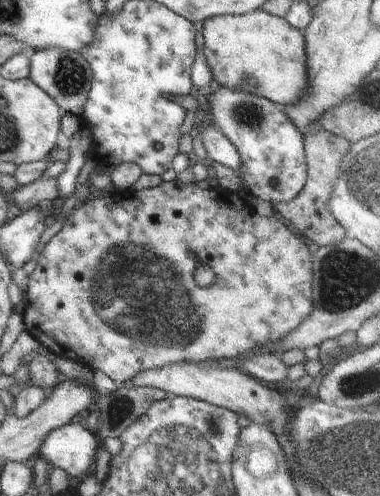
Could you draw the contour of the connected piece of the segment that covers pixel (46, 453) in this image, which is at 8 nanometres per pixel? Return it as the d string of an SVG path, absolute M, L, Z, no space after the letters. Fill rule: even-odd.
M74 422L66 424L44 438L38 452L47 463L64 470L69 477L82 479L96 462L98 440L88 429Z

